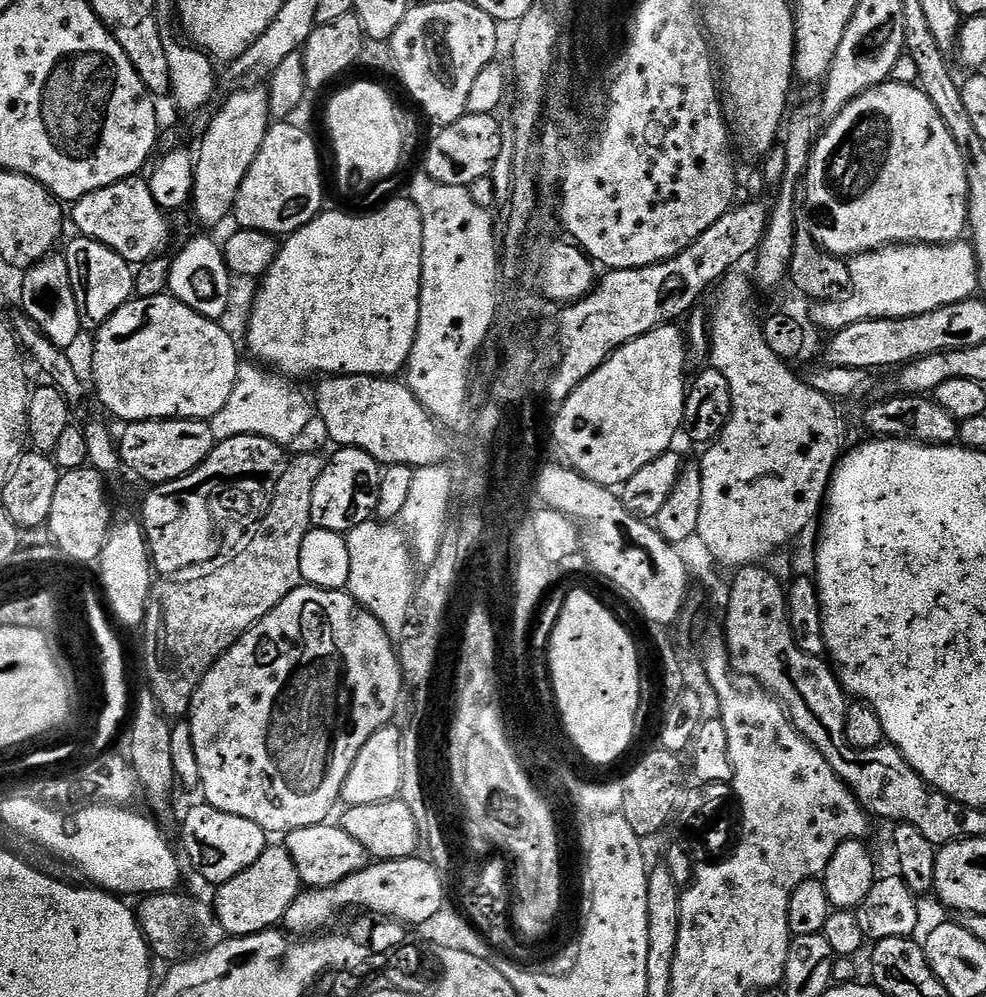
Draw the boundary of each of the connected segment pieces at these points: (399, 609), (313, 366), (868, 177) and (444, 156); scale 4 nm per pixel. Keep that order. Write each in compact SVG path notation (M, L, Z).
M369 518L364 524L348 532L346 537L350 552L350 576L346 587L348 595L353 596L370 614L374 614L374 618L382 622L389 636L399 637L400 631L406 626L406 618L412 605L412 595L416 593L418 583L418 572L414 567L414 557L407 535L395 523Z
M407 198L401 200L392 200L389 204L381 206L377 212L368 212L365 216L351 216L348 212L328 212L329 210L321 211L319 216L315 216L309 224L302 226L297 232L291 233L280 244L280 253L277 254L276 260L270 266L270 270L262 277L262 283L259 285L256 301L253 303L252 317L249 320L249 328L247 334L246 348L249 348L255 359L261 365L267 366L269 369L275 370L280 376L285 378L294 378L292 376L304 376L307 372L320 372L324 376L387 376L389 378L395 377L397 374L405 371L408 359L412 353L414 346L414 338L418 330L418 318L420 317L420 287L422 286L422 214L418 214L418 206L414 206L414 202Z
M885 82L876 88L858 94L836 116L827 121L824 133L815 137L808 170L804 173L802 181L802 220L810 226L810 234L820 248L832 256L851 258L861 256L863 252L873 252L875 248L885 248L888 244L951 244L965 235L968 222L968 186L966 170L963 168L962 157L958 146L951 138L934 103L930 102L923 89L916 84L898 84Z
M468 112L458 122L443 125L440 132L428 144L424 152L422 170L434 182L443 182L446 186L469 188L478 178L492 175L492 167L502 151L506 129L496 121L493 114L474 114Z

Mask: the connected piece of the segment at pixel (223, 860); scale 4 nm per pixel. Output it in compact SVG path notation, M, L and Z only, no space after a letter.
M206 802L199 803L184 816L184 829L180 832L184 839L183 855L186 860L188 855L189 862L196 867L196 872L202 879L209 880L212 886L219 886L230 882L234 874L242 874L242 870L254 866L254 862L258 862L258 858L262 858L262 854L269 848L270 836L262 830L262 826L250 822L250 818L238 818L238 814L226 814L226 810L218 810Z

